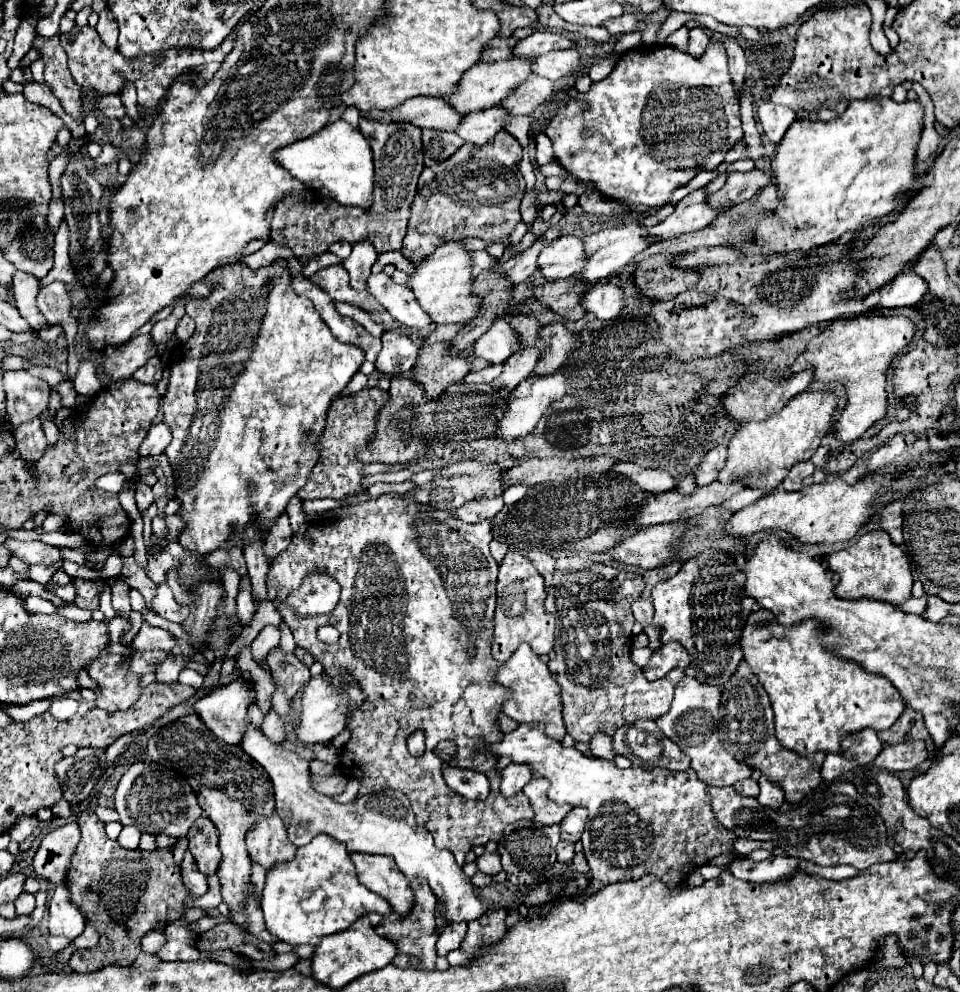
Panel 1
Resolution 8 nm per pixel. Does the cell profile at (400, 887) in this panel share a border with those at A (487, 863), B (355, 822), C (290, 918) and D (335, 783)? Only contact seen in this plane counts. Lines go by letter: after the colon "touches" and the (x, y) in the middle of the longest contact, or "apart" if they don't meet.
A: apart
B: touches (387, 856)
C: touches (367, 887)
D: apart

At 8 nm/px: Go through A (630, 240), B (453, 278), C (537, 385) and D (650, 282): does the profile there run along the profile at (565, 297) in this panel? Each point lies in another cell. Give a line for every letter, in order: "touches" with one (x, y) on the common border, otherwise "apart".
A: touches (581, 281)
B: apart
C: apart
D: apart

